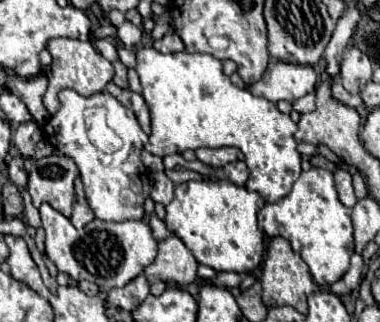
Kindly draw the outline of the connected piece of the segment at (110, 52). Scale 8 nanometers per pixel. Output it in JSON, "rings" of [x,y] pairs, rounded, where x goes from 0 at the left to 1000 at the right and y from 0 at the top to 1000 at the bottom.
{"rings":[[[279,118],[258,121],[247,143],[292,196],[311,186],[308,152],[295,124]]]}

